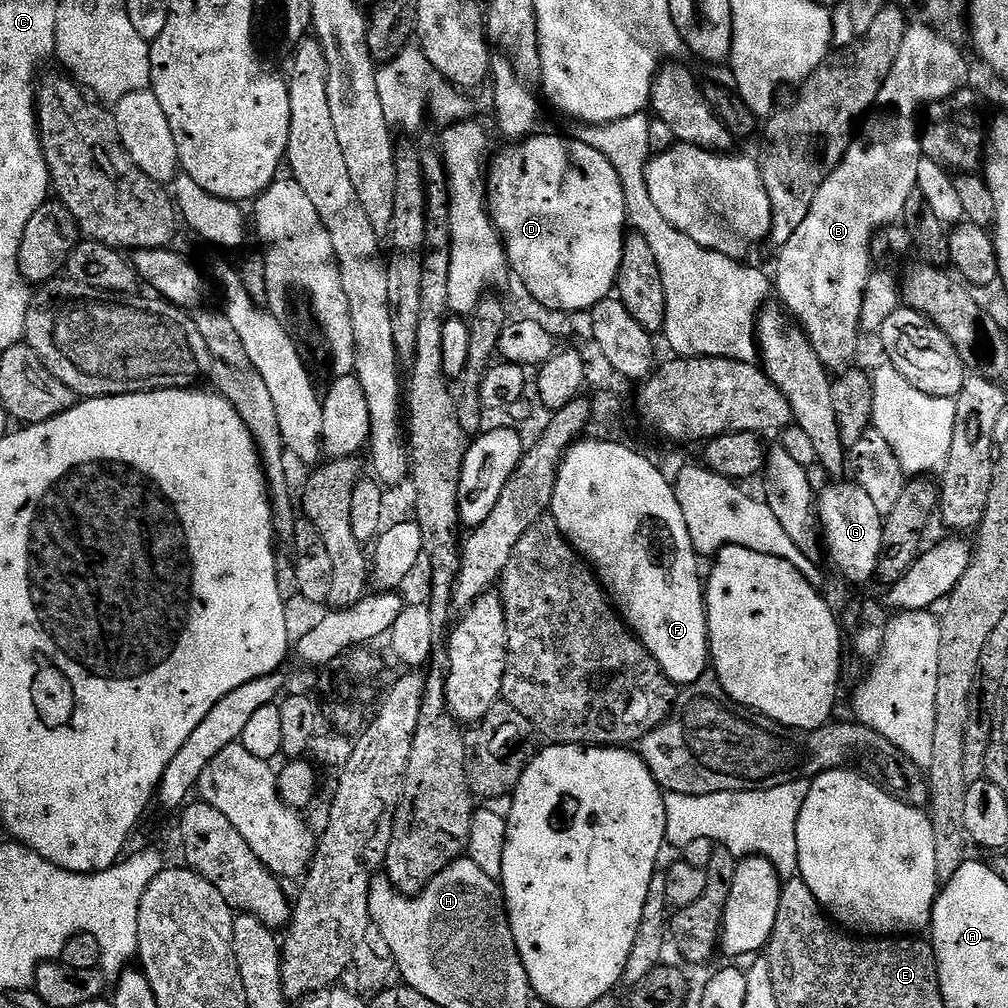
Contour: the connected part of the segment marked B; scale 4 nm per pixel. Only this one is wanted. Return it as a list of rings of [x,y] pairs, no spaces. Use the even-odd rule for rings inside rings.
[[[872,124],[868,129],[859,133],[858,139],[848,147],[848,153],[844,156],[844,160],[833,172],[828,175],[826,182],[822,182],[822,186],[818,190],[818,194],[814,194],[814,202],[810,206],[810,214],[806,214],[802,226],[798,226],[798,230],[794,230],[794,234],[790,234],[790,242],[779,245],[778,252],[780,257],[776,260],[776,274],[774,272],[774,292],[778,297],[779,303],[782,305],[789,317],[808,335],[810,346],[814,348],[814,354],[818,356],[824,367],[829,370],[844,370],[849,367],[848,364],[856,356],[856,347],[862,339],[862,331],[860,319],[862,318],[864,291],[867,288],[868,279],[871,278],[874,271],[874,263],[871,258],[871,240],[876,232],[887,229],[894,222],[897,223],[903,214],[903,207],[906,206],[906,200],[910,194],[917,191],[916,183],[918,182],[918,162],[922,158],[920,150],[920,132],[912,124]]]

